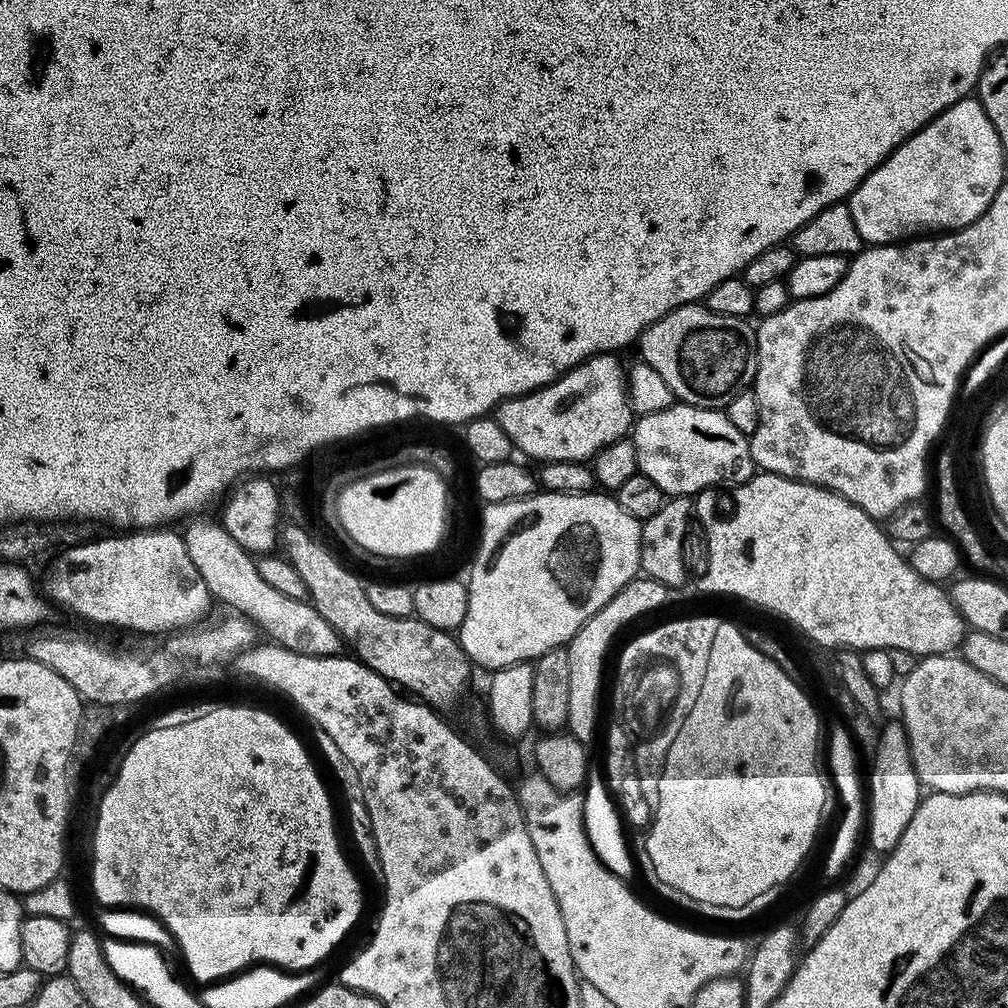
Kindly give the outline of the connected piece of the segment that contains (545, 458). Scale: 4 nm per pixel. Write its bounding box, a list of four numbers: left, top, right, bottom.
[494,354,634,462]

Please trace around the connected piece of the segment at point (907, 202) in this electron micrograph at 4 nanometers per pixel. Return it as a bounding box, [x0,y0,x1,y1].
[846,98,1006,246]

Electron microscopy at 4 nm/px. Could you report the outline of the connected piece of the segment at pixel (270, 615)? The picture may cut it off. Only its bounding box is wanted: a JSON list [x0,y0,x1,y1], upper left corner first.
[182,518,341,656]

